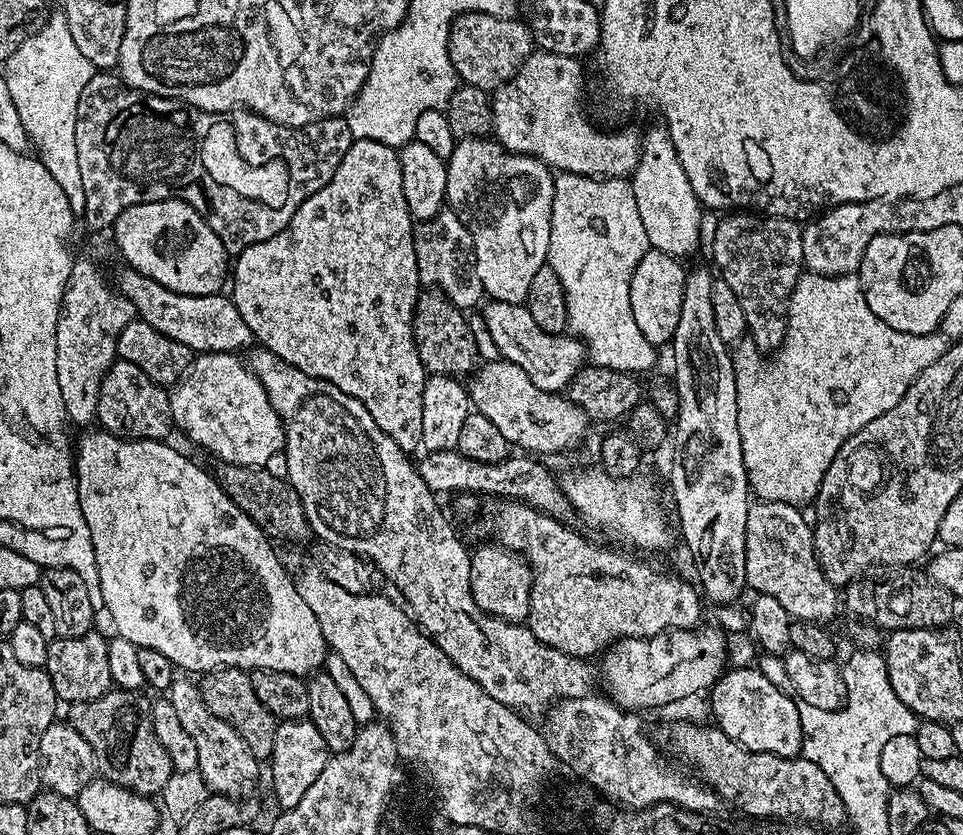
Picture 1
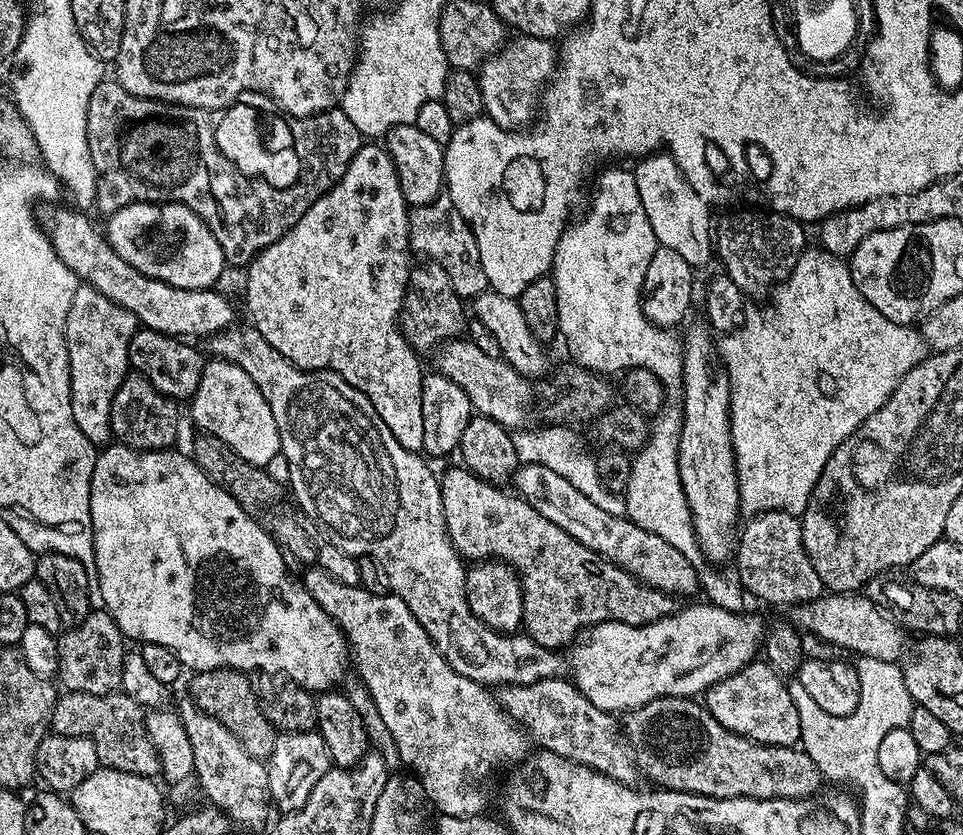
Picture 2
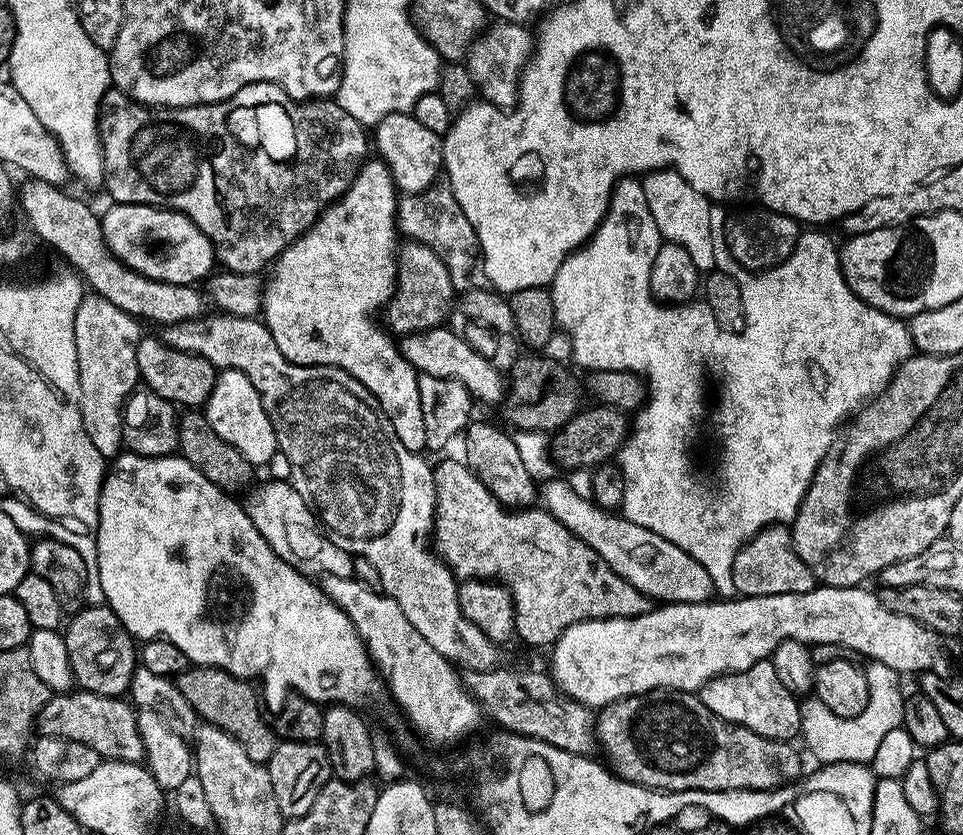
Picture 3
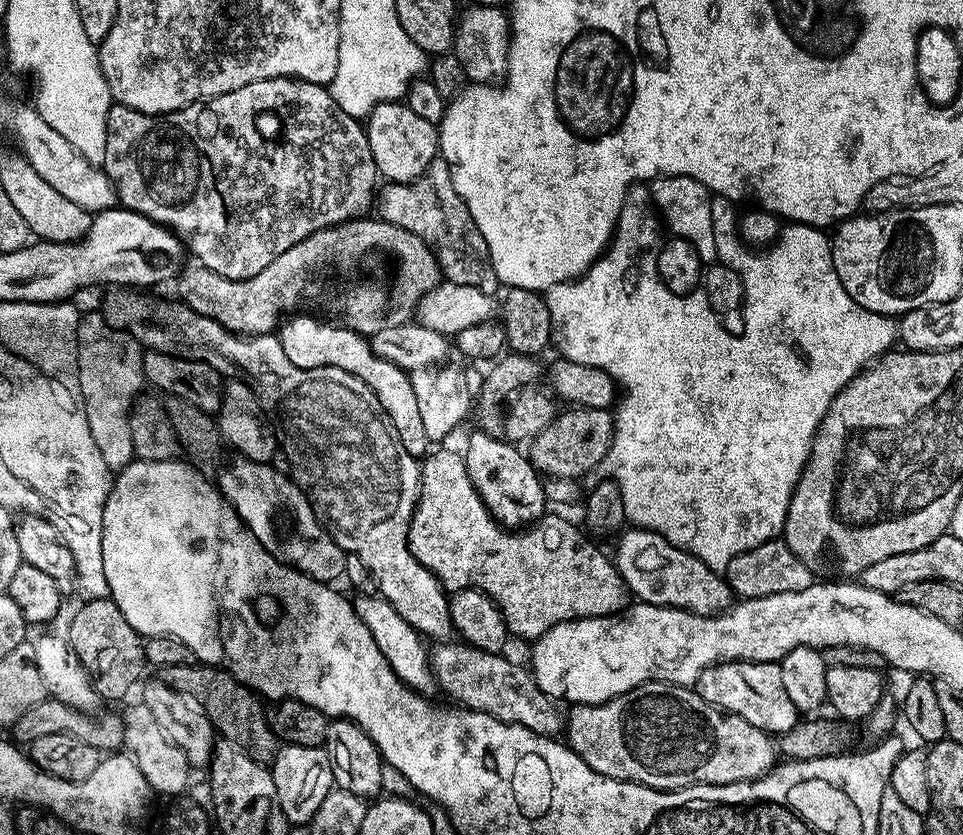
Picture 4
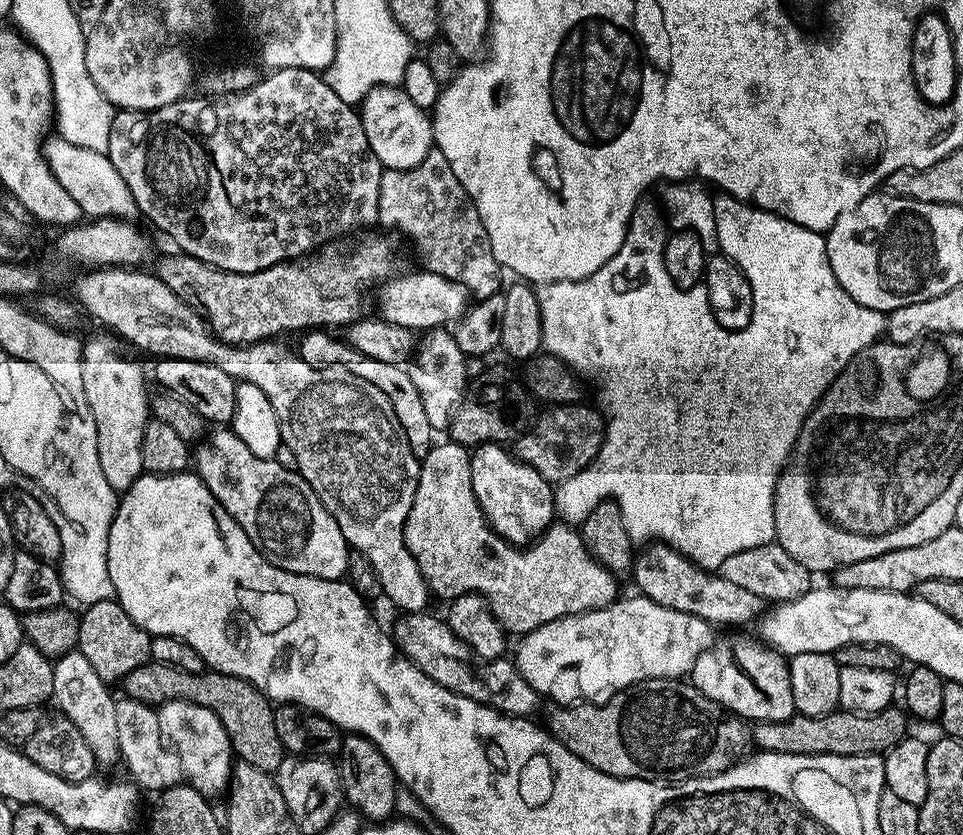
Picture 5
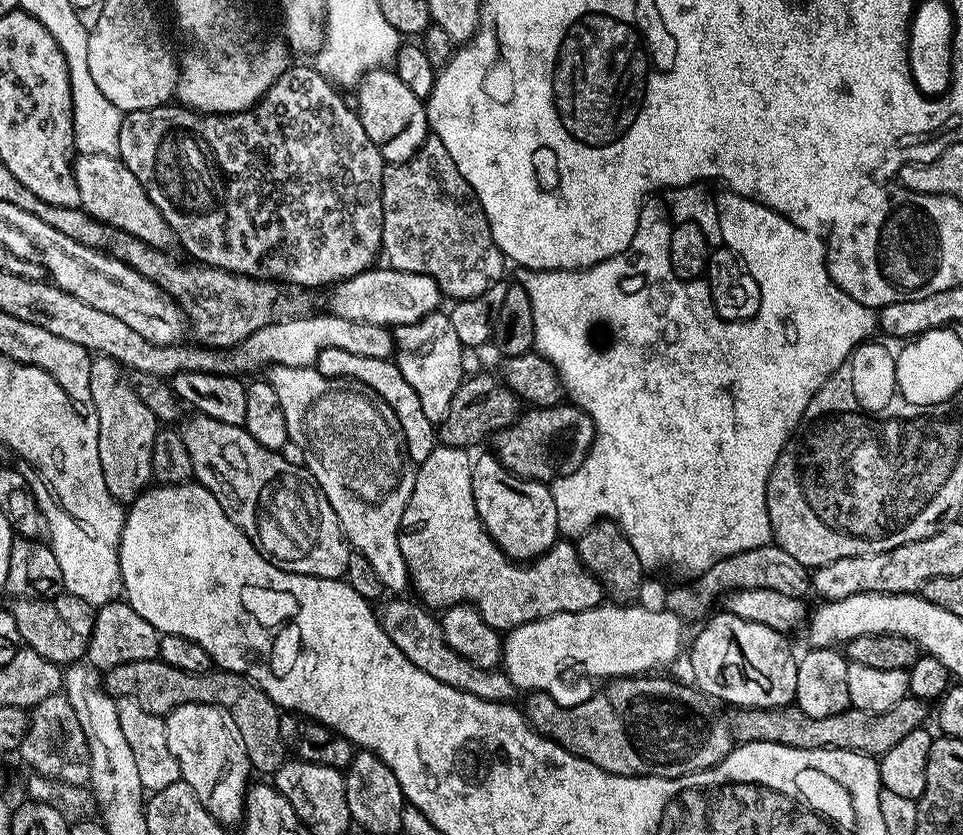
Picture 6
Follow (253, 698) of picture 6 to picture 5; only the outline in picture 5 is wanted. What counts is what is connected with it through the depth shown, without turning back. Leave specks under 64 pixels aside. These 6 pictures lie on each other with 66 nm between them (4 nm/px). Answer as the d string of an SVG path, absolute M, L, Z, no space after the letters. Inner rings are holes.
M149 662L138 666L138 670L130 670L130 674L124 676L122 687L123 695L141 700L143 704L159 706L168 700L185 700L214 710L222 726L226 726L233 753L258 770L274 774L286 759L282 742L278 742L278 730L274 730L273 701L242 678L215 670L187 672L178 670L178 666Z

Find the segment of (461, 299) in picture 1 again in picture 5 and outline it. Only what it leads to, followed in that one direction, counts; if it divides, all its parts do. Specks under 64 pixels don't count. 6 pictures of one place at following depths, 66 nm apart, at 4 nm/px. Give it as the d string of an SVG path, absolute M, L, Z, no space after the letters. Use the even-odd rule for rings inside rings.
M433 150L410 170L383 169L378 190L379 223L416 247L427 271L458 282L476 300L501 291L502 269L490 250L490 238L472 199L454 175L446 154Z

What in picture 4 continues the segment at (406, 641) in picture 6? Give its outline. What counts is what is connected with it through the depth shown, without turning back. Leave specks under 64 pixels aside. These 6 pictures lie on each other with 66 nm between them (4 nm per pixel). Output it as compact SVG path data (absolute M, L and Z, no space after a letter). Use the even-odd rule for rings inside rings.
M459 642L459 644L452 643L437 643L435 645L436 649L433 647L430 652L430 663L435 683L439 688L441 686L445 694L452 699L449 701L465 708L471 708L473 712L490 714L507 724L517 724L539 736L556 738L565 731L566 716L563 711L560 713L561 705L553 700L552 697L546 695L536 685L536 680L525 665L523 668L522 665L515 664L512 660L507 660L507 655L483 652L482 649L473 648L465 642Z

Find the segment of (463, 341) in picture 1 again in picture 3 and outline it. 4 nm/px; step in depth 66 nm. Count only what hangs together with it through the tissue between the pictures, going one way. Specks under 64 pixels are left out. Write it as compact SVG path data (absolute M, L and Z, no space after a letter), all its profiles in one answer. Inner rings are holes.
M401 243L398 248L396 295L386 305L387 327L397 337L429 332L431 328L441 327L447 321L444 319L451 308L454 308L454 289L448 267L444 265L442 258L438 258L438 254L434 254L434 250L430 250L430 246L425 244Z

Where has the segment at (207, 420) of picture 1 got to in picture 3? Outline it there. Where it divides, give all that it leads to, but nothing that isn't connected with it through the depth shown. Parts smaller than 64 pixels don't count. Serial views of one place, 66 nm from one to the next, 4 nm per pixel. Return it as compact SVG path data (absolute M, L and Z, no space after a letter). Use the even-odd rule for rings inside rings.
M233 368L223 369L214 382L214 390L210 390L210 398L202 405L202 411L210 426L214 426L214 434L230 442L230 446L241 452L253 466L267 465L268 459L278 450L272 420L246 374Z

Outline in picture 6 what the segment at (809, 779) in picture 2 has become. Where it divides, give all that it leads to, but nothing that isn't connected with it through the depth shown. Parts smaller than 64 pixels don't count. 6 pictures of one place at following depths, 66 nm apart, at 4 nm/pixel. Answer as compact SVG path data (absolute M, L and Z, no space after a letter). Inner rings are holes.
M664 674L622 676L607 681L597 696L569 708L549 692L529 691L522 711L533 730L610 774L678 778L715 768L734 747L729 721L716 713L709 697L688 684L667 680Z

